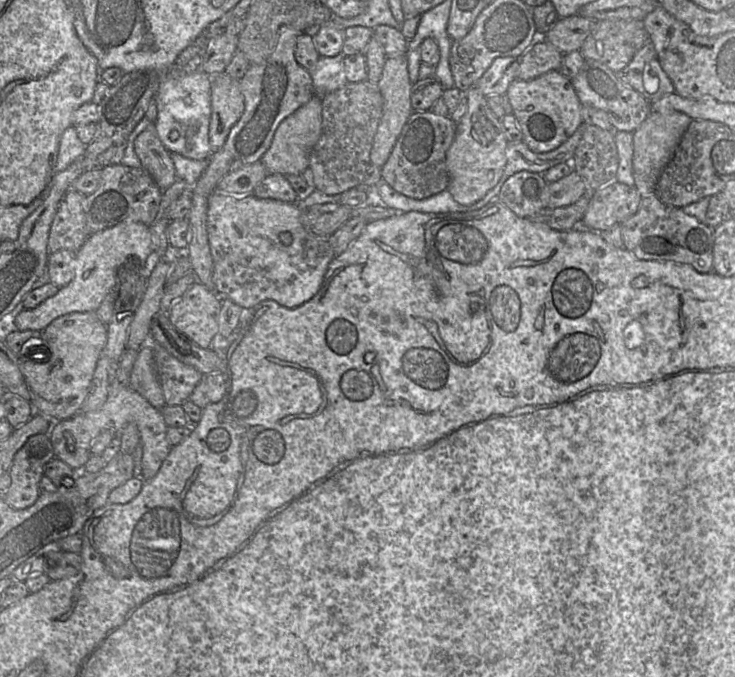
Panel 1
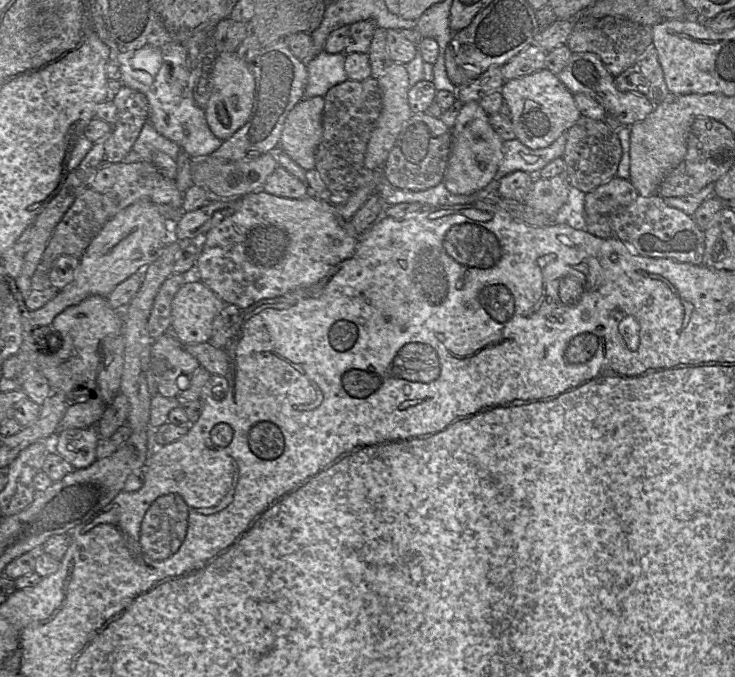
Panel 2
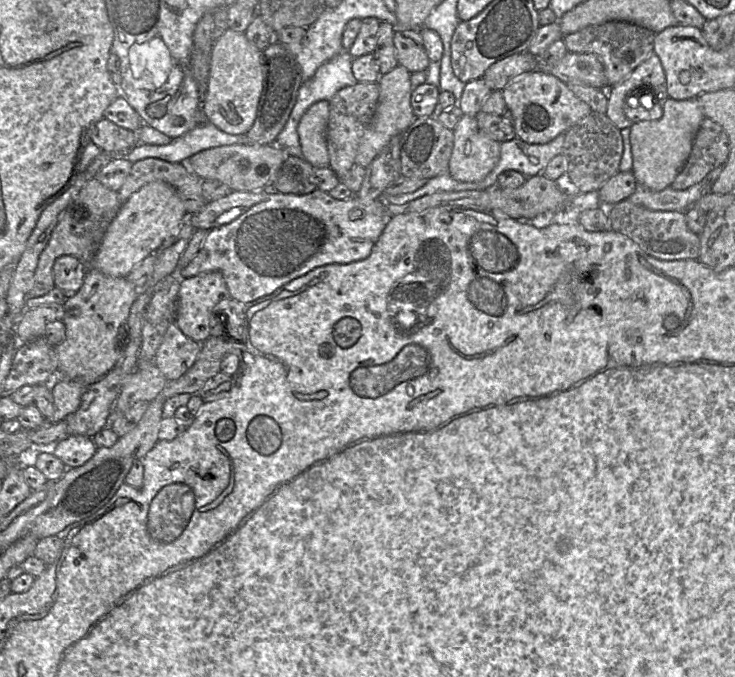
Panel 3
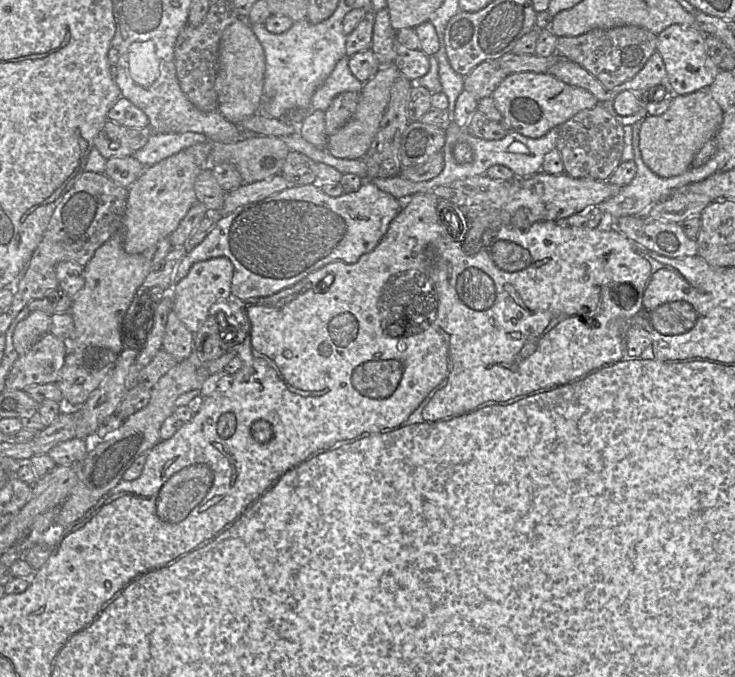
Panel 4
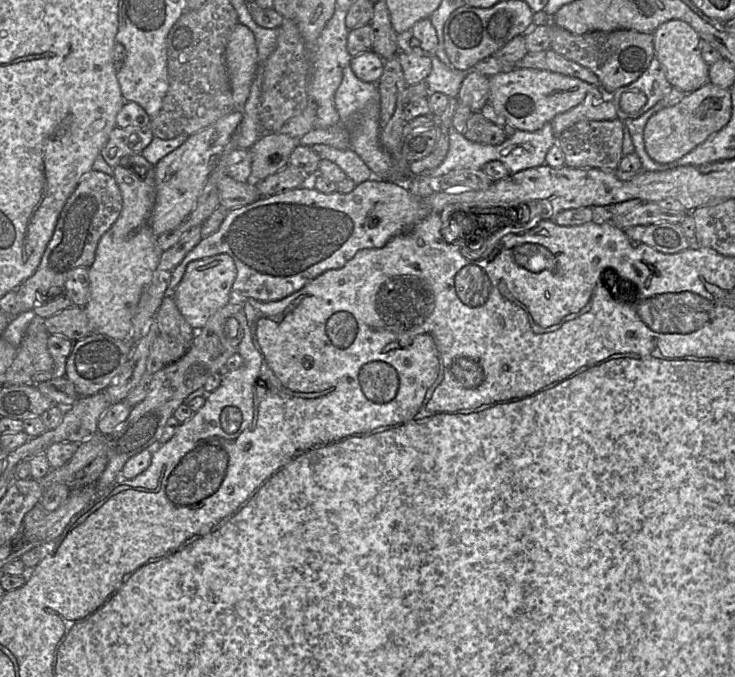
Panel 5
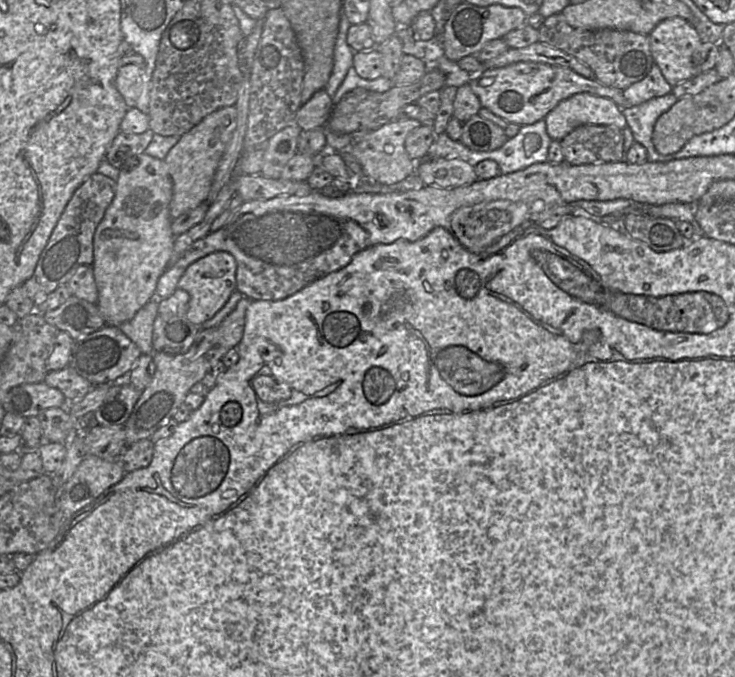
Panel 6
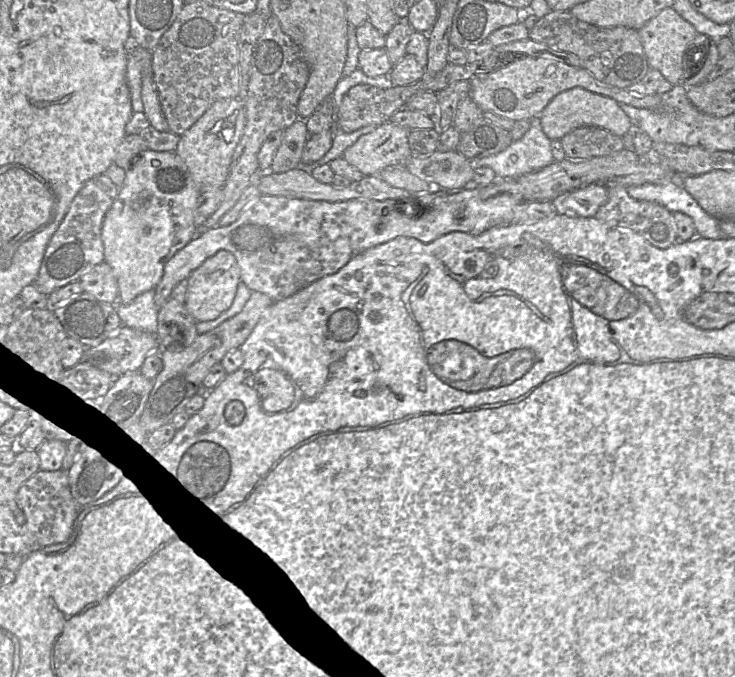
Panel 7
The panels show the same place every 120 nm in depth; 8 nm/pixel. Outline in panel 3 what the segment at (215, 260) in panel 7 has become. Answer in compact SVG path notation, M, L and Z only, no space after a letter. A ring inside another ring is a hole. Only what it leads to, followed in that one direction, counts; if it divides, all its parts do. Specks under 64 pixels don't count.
M219 271L181 279L175 323L187 337L203 343L210 336L214 307L228 298L229 290Z

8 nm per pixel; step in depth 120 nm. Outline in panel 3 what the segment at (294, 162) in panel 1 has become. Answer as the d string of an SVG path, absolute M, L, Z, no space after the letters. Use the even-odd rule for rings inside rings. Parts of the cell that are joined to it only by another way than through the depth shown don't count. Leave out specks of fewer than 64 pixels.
M318 101L308 108L297 126L303 157L314 168L329 167L326 142L328 118L328 101Z

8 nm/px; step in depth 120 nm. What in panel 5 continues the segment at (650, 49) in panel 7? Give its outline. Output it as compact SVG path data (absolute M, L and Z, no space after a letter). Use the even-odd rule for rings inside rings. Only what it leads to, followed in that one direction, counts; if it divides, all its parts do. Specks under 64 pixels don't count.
M677 19L669 20L653 32L653 37L655 56L673 87L690 93L708 82L710 65L702 57L702 40L688 23Z

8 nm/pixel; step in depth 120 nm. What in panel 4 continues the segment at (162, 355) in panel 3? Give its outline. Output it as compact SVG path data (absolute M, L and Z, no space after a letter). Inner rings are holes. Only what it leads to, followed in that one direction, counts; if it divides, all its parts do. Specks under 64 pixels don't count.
M172 310L168 315L162 349L179 363L190 356L193 343L194 334L179 320Z

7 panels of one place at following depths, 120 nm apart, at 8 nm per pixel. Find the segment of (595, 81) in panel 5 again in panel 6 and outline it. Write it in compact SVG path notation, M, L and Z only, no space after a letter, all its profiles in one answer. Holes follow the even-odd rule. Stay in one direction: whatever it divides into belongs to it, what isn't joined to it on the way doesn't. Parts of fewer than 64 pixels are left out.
M540 41L524 48L508 48L497 57L483 62L483 70L501 68L521 61L568 67L586 78L594 78L594 72L586 64L574 56Z

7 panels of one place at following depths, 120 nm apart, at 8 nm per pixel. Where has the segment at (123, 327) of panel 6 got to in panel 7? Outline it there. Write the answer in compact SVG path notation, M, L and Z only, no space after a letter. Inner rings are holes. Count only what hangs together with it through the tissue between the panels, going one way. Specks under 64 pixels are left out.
M154 289L138 295L131 303L115 302L114 308L121 323L132 329L148 332L157 336L158 311L154 302Z

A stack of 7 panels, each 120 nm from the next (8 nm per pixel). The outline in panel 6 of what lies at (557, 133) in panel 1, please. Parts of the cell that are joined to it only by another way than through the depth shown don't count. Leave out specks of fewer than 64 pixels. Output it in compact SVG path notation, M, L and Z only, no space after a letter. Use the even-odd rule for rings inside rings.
M521 61L501 68L482 70L472 76L469 84L482 107L508 123L521 126L544 119L559 102L581 92L612 99L622 110L629 107L623 90L606 86L595 78L586 78L568 67L547 63Z

